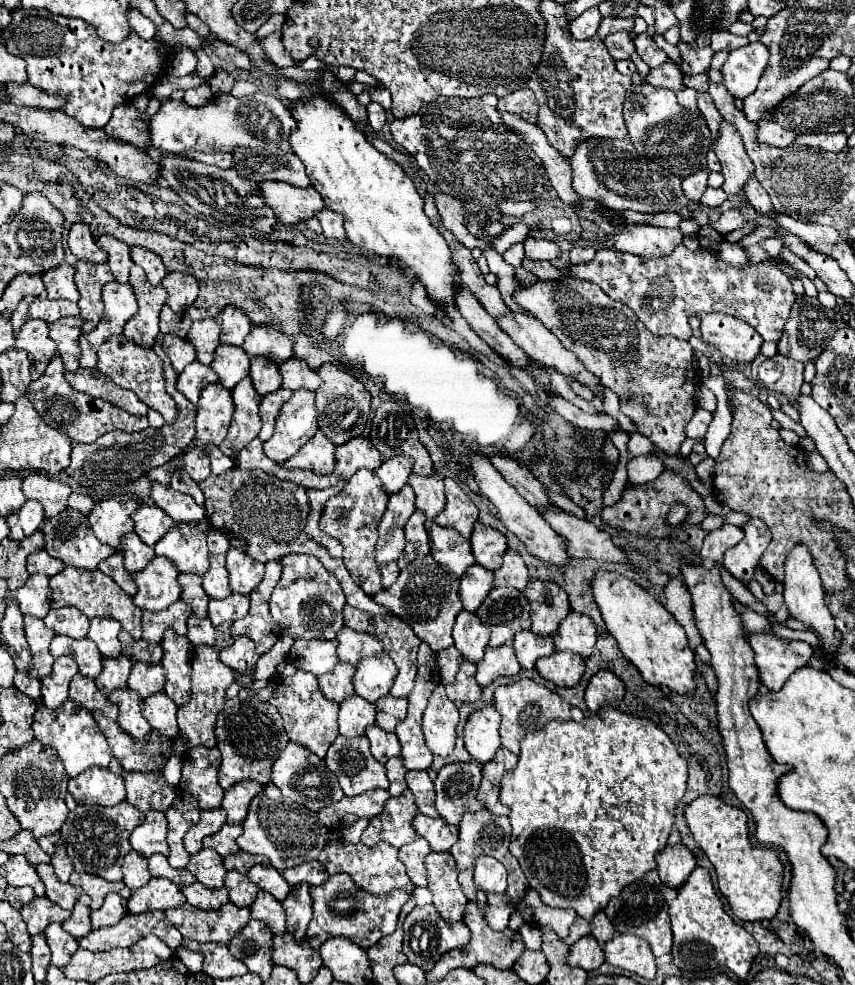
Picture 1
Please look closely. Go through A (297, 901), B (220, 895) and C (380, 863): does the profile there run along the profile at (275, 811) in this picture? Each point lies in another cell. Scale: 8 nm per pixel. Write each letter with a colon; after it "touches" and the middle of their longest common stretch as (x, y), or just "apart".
A: apart
B: apart
C: touches (321, 850)

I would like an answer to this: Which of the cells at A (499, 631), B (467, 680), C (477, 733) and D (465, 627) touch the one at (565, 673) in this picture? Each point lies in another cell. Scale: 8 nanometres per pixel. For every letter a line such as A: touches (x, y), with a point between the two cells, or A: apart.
A: apart
B: apart
C: apart
D: apart

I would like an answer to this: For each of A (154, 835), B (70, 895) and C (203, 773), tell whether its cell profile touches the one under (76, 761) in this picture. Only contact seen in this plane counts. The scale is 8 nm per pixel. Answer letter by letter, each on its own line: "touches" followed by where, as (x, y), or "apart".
A: apart
B: apart
C: apart

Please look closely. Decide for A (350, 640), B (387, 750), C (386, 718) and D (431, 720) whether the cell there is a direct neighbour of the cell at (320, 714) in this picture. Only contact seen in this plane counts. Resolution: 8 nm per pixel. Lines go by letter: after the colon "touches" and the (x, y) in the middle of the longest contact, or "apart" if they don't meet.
A: apart
B: apart
C: apart
D: apart

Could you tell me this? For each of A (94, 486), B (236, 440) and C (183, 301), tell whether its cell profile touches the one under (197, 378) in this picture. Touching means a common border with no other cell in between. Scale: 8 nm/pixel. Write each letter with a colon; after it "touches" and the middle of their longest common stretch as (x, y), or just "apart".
A: touches (181, 393)
B: apart
C: apart

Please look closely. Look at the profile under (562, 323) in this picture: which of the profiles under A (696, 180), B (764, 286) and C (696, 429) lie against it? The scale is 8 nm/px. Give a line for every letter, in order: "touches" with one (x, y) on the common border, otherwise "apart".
A: apart
B: touches (626, 305)
C: touches (688, 422)

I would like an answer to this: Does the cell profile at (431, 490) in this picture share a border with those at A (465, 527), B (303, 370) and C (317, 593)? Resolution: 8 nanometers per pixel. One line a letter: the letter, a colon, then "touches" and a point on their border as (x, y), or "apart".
A: touches (445, 498)
B: apart
C: apart

